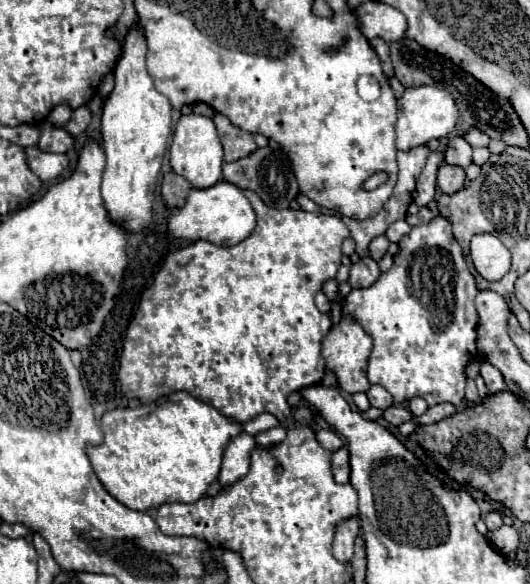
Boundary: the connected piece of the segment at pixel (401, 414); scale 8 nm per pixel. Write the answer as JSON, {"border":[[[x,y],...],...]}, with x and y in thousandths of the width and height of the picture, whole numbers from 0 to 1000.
{"border":[[[740,693],[740,697],[732,697],[732,700],[725,700],[725,707],[721,707],[721,714],[736,724],[736,728],[755,728],[755,724],[762,724],[762,721],[770,721],[770,717],[777,717],[777,707],[770,704],[770,700],[762,700],[762,697],[755,697],[755,693]]]}

